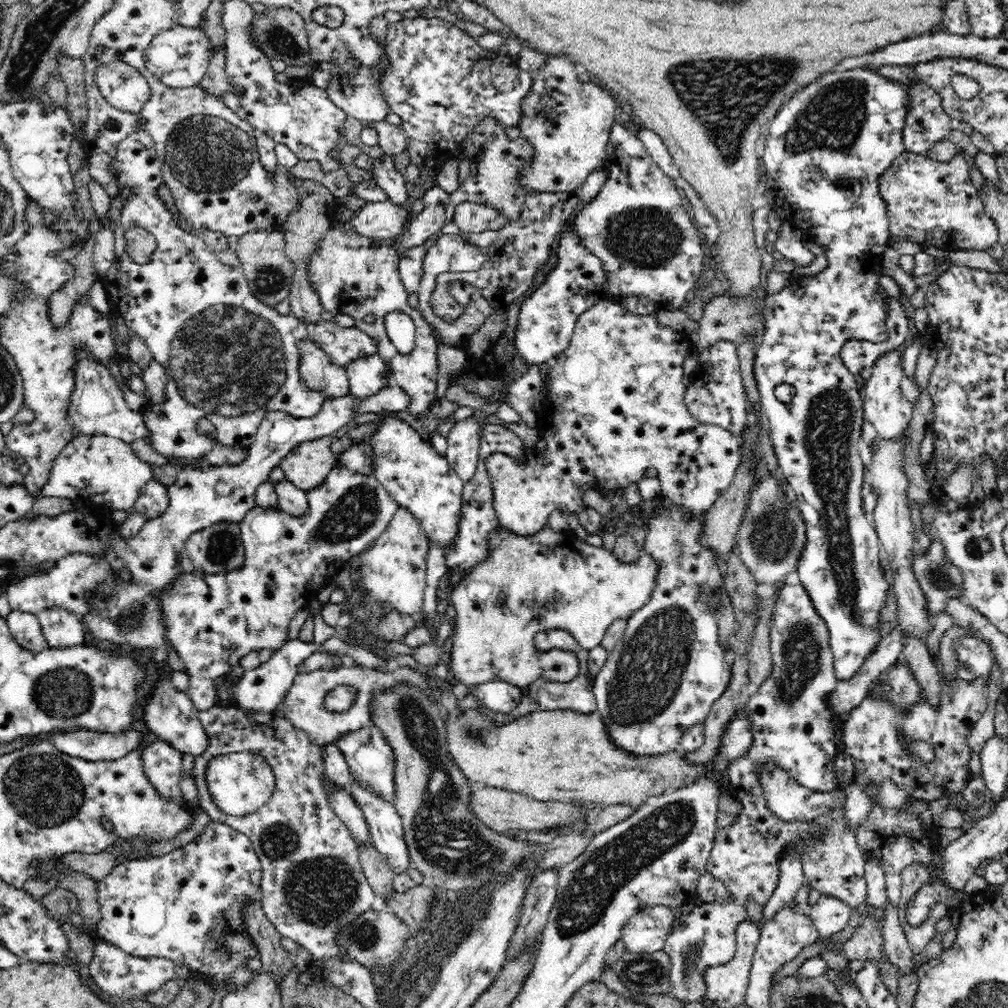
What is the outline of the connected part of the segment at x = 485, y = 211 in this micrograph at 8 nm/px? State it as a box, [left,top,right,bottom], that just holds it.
[455,203,506,233]

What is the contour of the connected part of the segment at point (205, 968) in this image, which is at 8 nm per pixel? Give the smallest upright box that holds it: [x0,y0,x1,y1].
[90,821,263,996]

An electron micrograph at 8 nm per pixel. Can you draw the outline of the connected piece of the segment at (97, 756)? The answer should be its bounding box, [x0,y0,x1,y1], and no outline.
[50,730,144,763]

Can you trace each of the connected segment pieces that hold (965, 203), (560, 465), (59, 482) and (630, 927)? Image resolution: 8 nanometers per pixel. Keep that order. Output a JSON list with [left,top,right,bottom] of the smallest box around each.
[[879,150,996,251],[486,300,742,537],[42,433,153,511],[622,905,676,953]]

